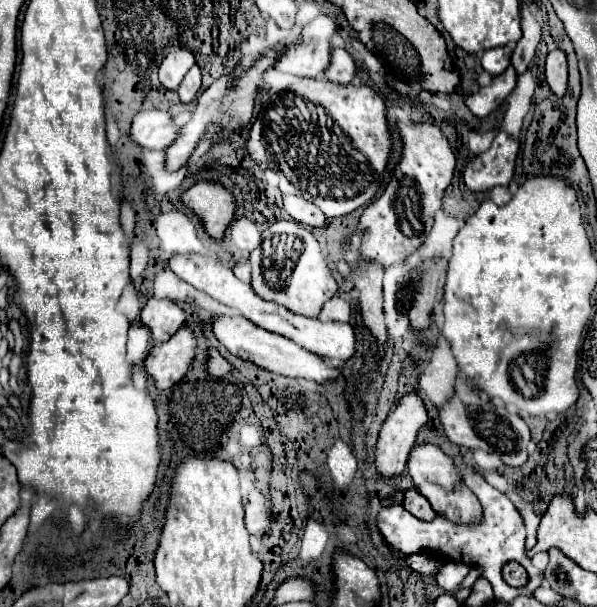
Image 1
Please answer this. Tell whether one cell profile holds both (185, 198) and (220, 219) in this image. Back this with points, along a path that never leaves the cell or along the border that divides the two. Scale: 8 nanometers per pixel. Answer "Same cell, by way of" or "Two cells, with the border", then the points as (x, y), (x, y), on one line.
Same cell, by way of (203, 203)

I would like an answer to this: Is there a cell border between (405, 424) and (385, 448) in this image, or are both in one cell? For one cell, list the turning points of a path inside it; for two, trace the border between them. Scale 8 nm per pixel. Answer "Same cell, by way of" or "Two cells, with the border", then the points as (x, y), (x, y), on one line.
Same cell, by way of (393, 446)

